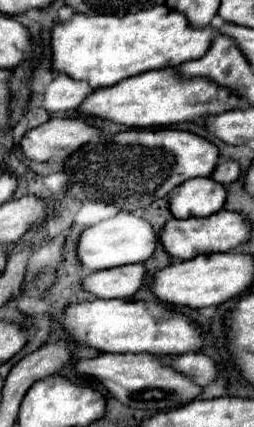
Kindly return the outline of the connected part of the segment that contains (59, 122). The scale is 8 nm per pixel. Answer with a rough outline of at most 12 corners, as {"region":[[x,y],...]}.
{"region":[[82,117],[30,129],[22,153],[32,161],[66,159],[98,129]]}

